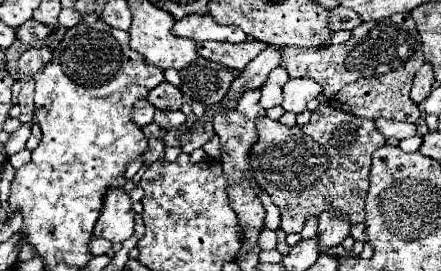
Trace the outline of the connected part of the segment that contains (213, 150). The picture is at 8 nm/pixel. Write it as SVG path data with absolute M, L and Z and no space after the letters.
M213 135L207 143L205 143L205 153L209 155L209 157L213 157L213 159L221 159L221 143L219 143L219 137L217 135Z

